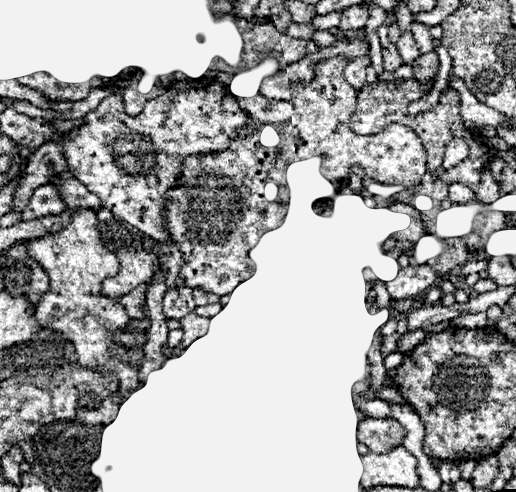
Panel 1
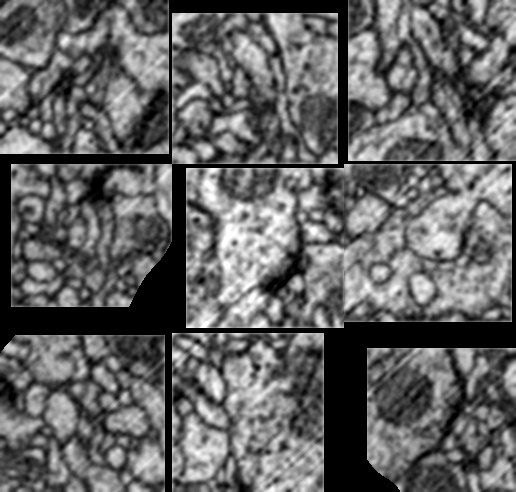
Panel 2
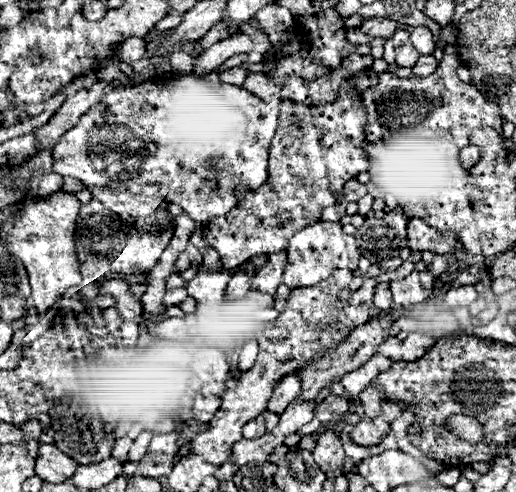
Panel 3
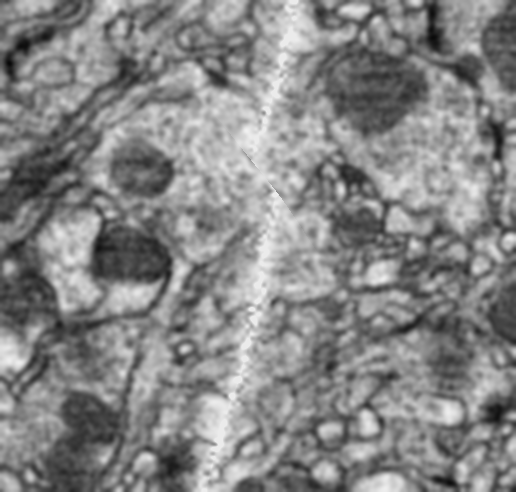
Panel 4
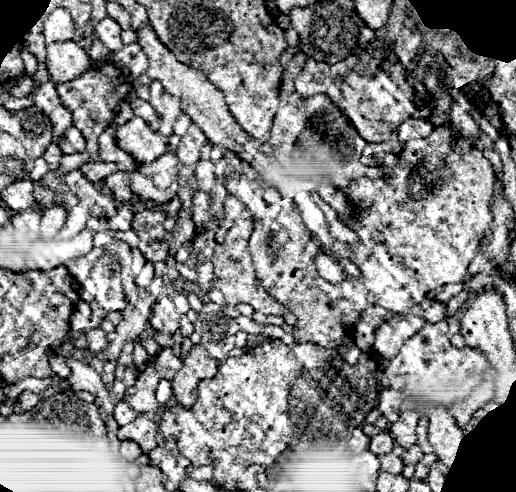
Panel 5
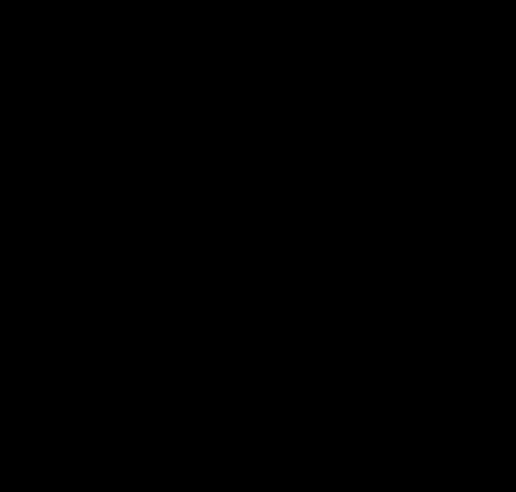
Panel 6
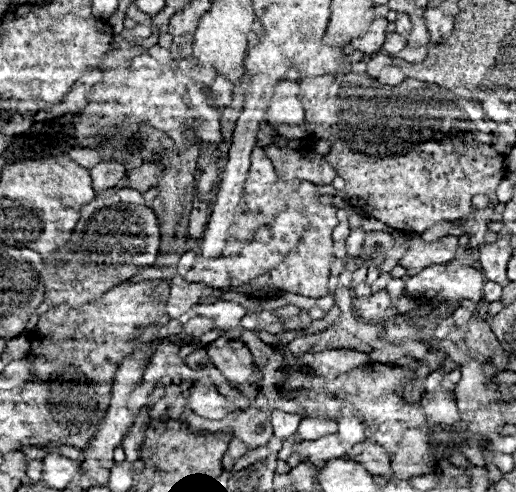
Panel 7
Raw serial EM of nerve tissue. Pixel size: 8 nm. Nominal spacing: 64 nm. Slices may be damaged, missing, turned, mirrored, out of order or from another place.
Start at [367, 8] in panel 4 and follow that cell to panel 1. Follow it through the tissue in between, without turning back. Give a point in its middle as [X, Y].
[355, 17]

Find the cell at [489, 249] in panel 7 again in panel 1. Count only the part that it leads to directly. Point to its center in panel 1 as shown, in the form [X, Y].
[500, 270]

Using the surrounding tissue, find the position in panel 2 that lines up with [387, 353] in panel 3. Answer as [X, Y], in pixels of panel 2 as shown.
[268, 154]

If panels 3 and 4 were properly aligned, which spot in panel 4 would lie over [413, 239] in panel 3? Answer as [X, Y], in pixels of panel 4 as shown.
[389, 223]

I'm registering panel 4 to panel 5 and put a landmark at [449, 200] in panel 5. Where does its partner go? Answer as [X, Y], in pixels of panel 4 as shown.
[154, 142]

